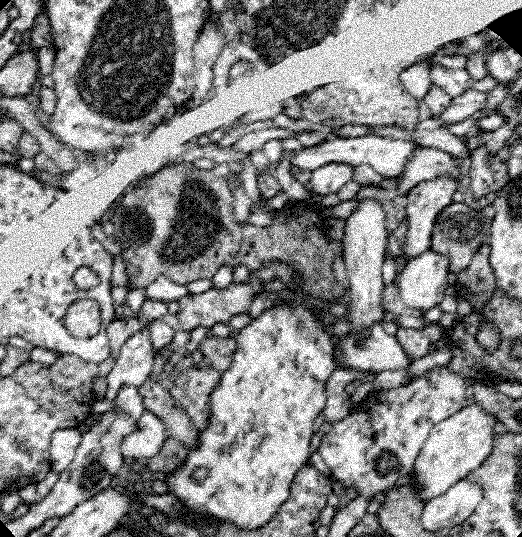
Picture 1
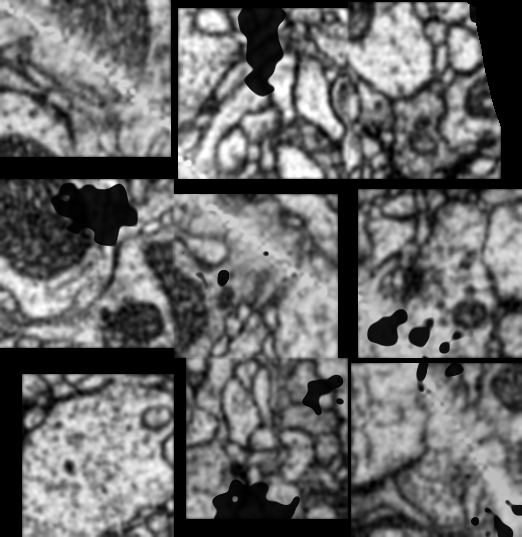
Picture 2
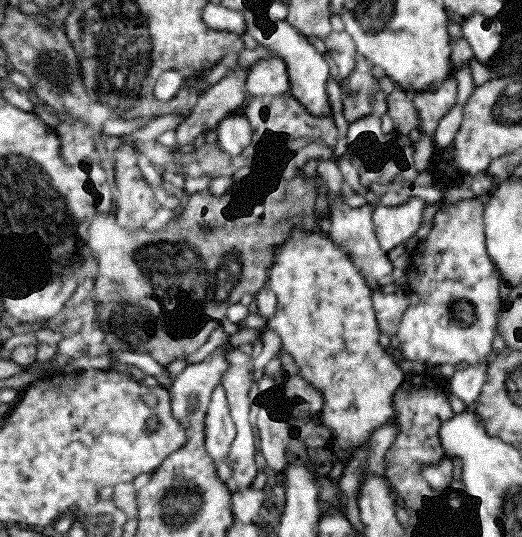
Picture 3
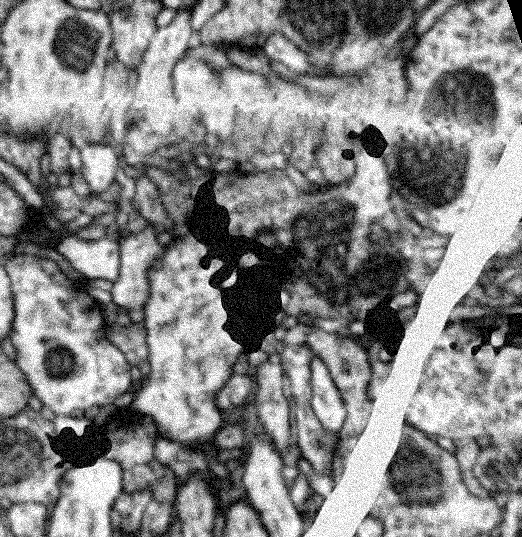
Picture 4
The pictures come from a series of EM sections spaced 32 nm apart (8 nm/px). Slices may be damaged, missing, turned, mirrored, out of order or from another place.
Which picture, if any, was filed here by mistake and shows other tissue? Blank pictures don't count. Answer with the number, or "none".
none

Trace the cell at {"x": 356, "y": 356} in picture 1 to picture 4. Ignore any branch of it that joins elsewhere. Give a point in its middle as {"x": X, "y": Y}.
{"x": 99, "y": 259}

